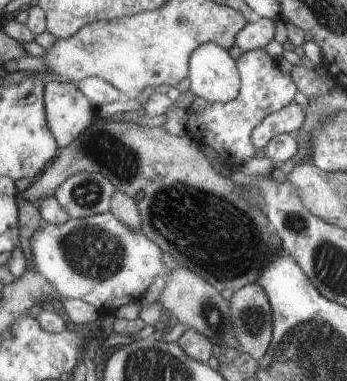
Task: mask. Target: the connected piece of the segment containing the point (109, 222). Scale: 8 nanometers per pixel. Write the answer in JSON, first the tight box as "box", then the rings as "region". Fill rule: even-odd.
{"box":[30,210,166,314],"region":[[[109,210],[83,219],[68,219],[64,224],[44,224],[30,239],[32,256],[35,266],[42,276],[67,299],[80,299],[95,306],[100,314],[114,314],[122,304],[137,302],[144,297],[144,292],[150,288],[152,280],[166,272],[162,264],[162,250],[146,240],[142,232],[128,228],[113,212]]]}

